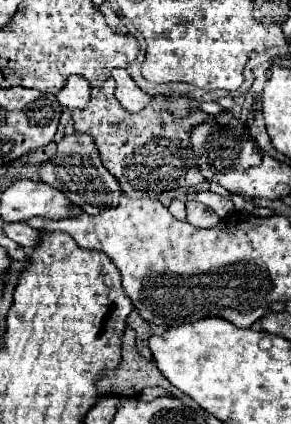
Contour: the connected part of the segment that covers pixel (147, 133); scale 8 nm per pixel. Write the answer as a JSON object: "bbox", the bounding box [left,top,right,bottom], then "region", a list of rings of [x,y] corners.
{"bbox":[71,78,211,199],"region":[[[110,78],[101,87],[95,87],[91,91],[89,105],[85,109],[71,111],[71,117],[75,123],[75,133],[87,133],[93,137],[103,165],[109,173],[113,173],[113,177],[117,177],[123,193],[133,199],[143,199],[143,193],[151,195],[177,187],[197,187],[203,183],[205,177],[195,165],[189,143],[189,133],[193,127],[211,117],[199,107],[199,101],[191,95],[181,95],[189,99],[191,105],[191,113],[183,119],[169,111],[169,101],[165,95],[155,95],[143,111],[129,113],[117,103],[114,90],[115,81]]]}

